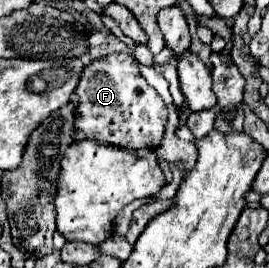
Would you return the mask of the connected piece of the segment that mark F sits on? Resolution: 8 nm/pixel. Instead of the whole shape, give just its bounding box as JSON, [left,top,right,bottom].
[75,53,167,149]

